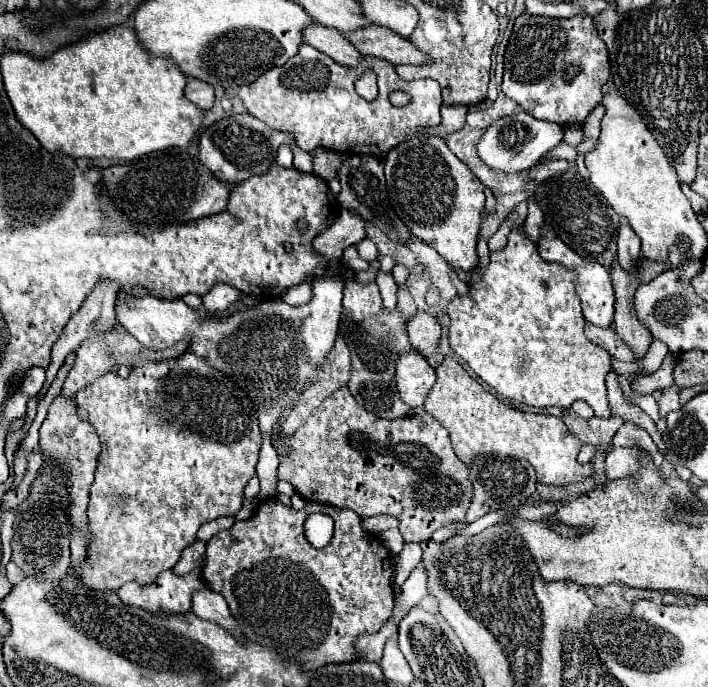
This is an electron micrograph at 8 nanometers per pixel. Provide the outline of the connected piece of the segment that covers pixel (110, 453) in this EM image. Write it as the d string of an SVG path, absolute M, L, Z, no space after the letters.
M184 351L180 357L160 363L136 361L128 379L120 379L112 371L104 373L78 391L78 407L90 411L90 423L102 441L98 481L90 487L88 505L92 541L84 561L74 567L82 585L98 591L118 589L128 581L150 585L158 573L178 563L182 549L196 539L202 523L220 515L236 515L242 507L244 485L256 473L262 443L254 403L238 389L236 407L236 389L222 371L206 365L206 359Z

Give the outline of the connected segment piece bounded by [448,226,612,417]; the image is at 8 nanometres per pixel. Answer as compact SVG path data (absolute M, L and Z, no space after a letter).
M523 226L513 227L508 235L508 242L506 247L498 253L490 253L490 263L486 267L476 267L476 273L480 275L478 281L472 281L468 283L470 291L466 295L456 295L450 305L448 305L448 315L452 319L452 325L450 325L450 345L452 349L474 369L474 373L484 381L488 383L498 395L502 395L504 399L512 401L512 403L526 403L526 405L532 405L532 407L570 407L576 399L584 399L592 405L596 417L610 417L610 407L608 407L608 397L606 397L606 385L604 385L604 377L606 373L612 369L612 357L600 347L600 345L594 345L586 335L584 335L584 317L582 317L582 311L580 311L580 301L578 301L578 295L576 295L575 280L576 276L573 271L568 269L562 269L560 265L554 265L554 263L546 263L540 253L538 253L538 245L534 241L528 239L528 235L524 233Z

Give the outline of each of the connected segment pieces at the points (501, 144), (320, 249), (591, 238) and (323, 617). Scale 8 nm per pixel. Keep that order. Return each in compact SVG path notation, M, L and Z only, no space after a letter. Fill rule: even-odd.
M518 111L514 115L508 115L508 117L494 121L488 127L488 131L484 133L484 137L478 143L478 155L492 169L516 173L516 171L526 171L526 169L534 167L550 149L560 145L562 139L564 139L562 125L552 123L552 121L534 119L526 111Z
M342 209L340 215L336 217L336 221L330 225L330 229L322 231L316 239L314 239L314 251L330 261L340 261L342 251L348 245L360 243L366 237L364 233L364 221L362 217L354 215L354 211Z
M572 165L566 173L552 177L548 181L538 183L534 199L538 201L540 209L544 211L544 221L548 227L554 229L554 233L580 257L586 257L590 261L598 261L602 265L610 265L616 255L616 233L618 233L618 221L620 217L614 213L614 209L606 203L606 199L594 189L594 185L580 177L576 171L576 165Z
M268 499L260 503L252 517L236 521L230 531L220 531L208 541L202 577L212 591L224 595L232 615L240 621L250 641L268 645L288 659L300 661L304 669L354 661L354 639L358 635L378 633L390 619L394 607L392 555L382 539L364 531L360 523L362 519L352 509L308 501L304 509L298 511L292 505L282 505L278 499ZM316 511L334 519L334 537L322 549L312 547L304 535L304 519Z

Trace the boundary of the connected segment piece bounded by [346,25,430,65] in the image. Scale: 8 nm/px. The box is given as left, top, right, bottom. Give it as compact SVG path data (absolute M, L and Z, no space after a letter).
M368 25L366 29L350 31L346 37L358 49L358 53L390 61L392 65L402 65L402 63L422 65L430 61L424 53L414 49L414 45L410 45L408 39L398 37L394 31L386 27Z

